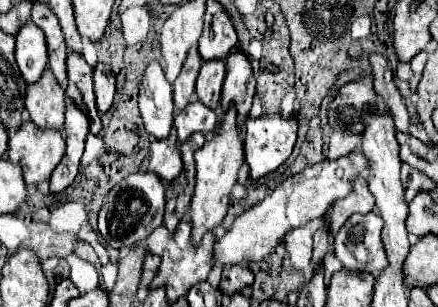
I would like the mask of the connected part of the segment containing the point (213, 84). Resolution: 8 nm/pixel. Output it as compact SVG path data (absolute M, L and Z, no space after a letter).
M220 59L204 61L200 69L200 75L196 81L196 95L210 109L216 109L220 105L224 75L226 75L226 65Z

